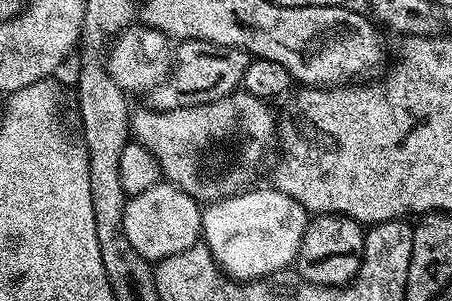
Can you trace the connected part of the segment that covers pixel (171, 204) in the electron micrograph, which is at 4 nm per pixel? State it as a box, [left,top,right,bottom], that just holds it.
[123,180,203,264]

